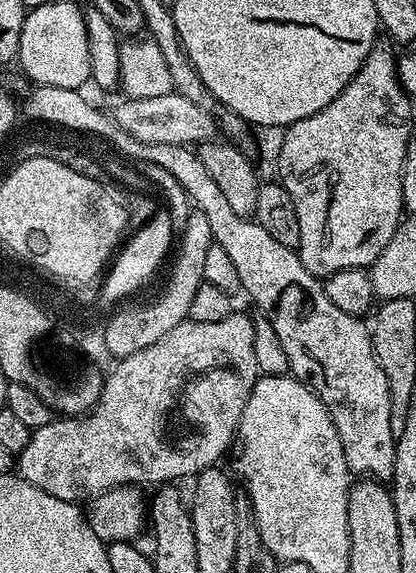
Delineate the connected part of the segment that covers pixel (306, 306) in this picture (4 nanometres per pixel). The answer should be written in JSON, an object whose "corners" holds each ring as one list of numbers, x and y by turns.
{"corners":[[38,84,25,96,23,112,33,120,42,120,45,124,58,124,61,128,70,128,73,132,94,132,105,140,110,140,119,151,133,160,146,160,149,164,158,164,187,195,193,199,192,207,202,212,211,226,213,242,223,246,223,250,231,257,231,262,239,274,241,292,249,295,264,315,275,326,275,334,279,334,279,342,287,354,289,372,302,380,311,391,320,396,327,406,331,418,335,422,335,430,339,430,339,442,343,442,343,458,347,458,350,473,357,478,368,478,378,482,389,482,393,479,397,442,391,434,391,398,387,386,387,374,383,374,383,366,373,353,373,333,370,325,360,316,343,314,331,298,327,298,324,283,318,277,312,276,303,266,300,255,294,249,283,246,276,238,271,238,263,226,259,226,256,219,235,214,235,210,228,204,227,197,219,191,219,186,211,178,211,174,204,168,203,162,197,157,192,147,155,146,151,142,139,142,139,138,131,138,127,130,118,126,108,111,100,112,89,100,81,97,82,93,75,88,60,88]]}

